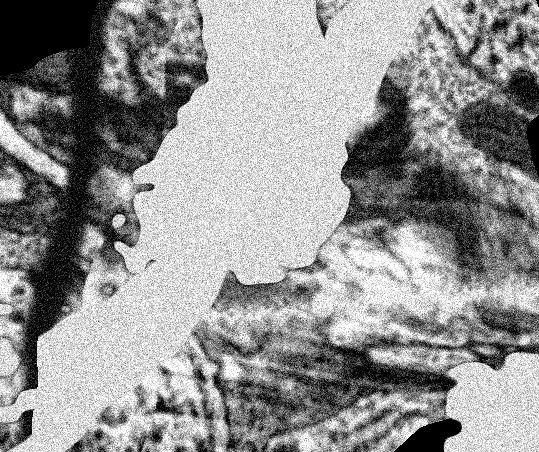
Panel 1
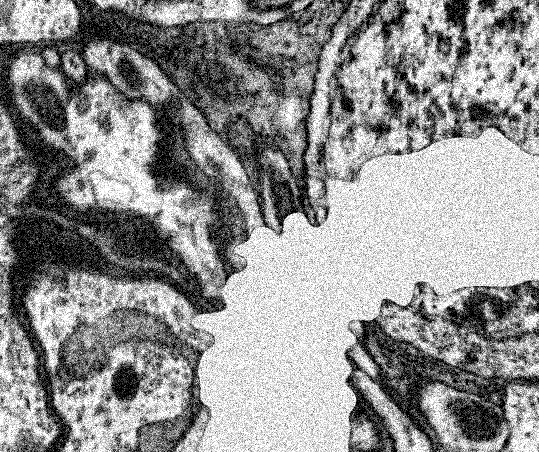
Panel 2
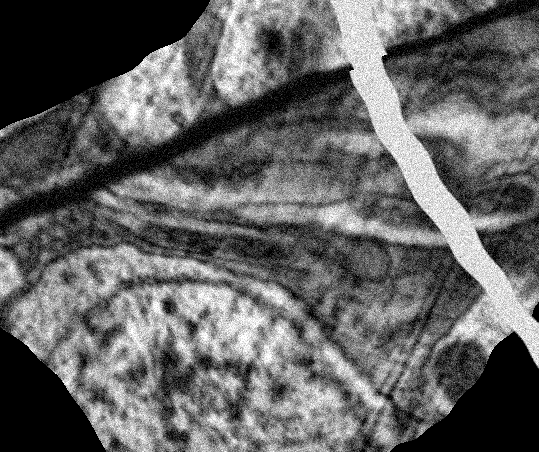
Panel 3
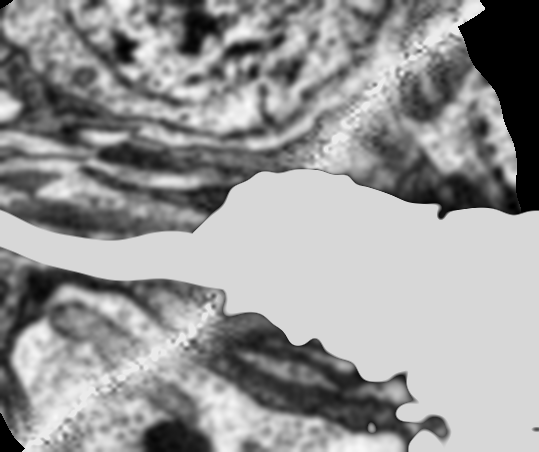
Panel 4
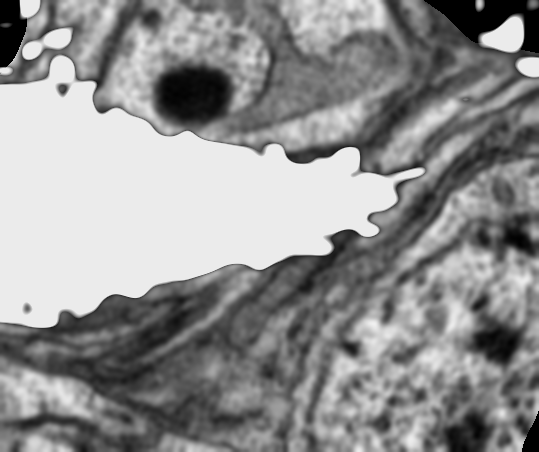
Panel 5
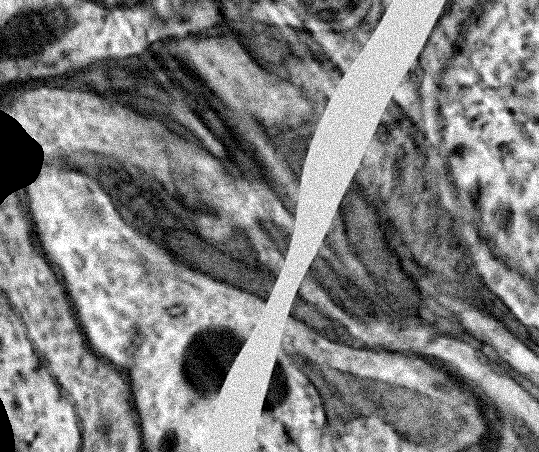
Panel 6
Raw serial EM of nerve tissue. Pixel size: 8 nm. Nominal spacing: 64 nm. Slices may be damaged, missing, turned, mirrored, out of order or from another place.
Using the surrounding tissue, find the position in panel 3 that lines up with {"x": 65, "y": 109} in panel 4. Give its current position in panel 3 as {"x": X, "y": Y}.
{"x": 80, "y": 229}

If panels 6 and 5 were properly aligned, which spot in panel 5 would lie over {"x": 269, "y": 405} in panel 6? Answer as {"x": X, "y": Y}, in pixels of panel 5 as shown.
{"x": 211, "y": 71}

